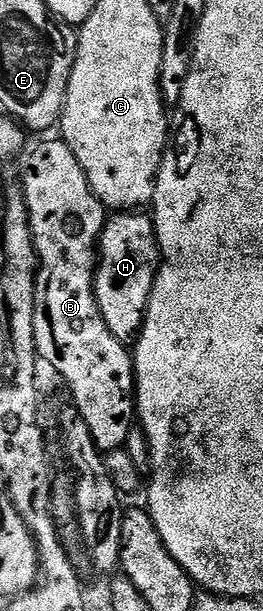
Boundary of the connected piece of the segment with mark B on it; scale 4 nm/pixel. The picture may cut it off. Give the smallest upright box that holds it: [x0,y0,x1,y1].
[22,138,137,453]

